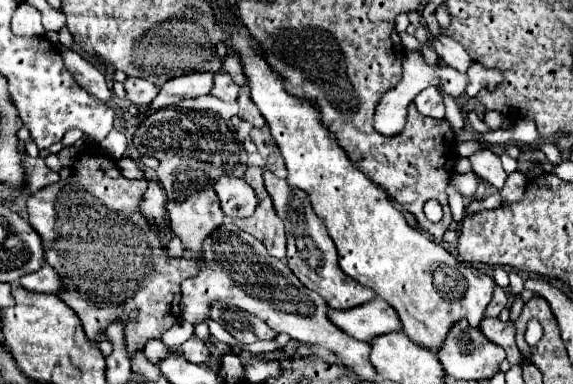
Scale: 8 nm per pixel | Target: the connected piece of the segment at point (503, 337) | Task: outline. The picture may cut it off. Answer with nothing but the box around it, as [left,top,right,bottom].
[480,318,520,364]

